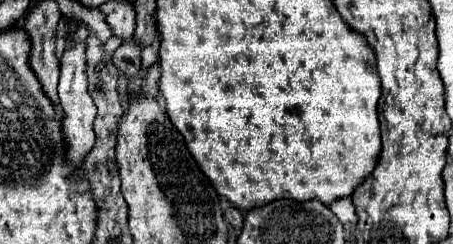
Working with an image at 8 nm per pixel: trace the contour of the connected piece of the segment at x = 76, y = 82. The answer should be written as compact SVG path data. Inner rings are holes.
M71 43L61 55L61 79L59 79L59 105L63 109L63 135L67 143L67 159L81 167L81 161L91 151L95 143L93 119L97 115L95 103L87 93L87 73L85 73L85 43Z

